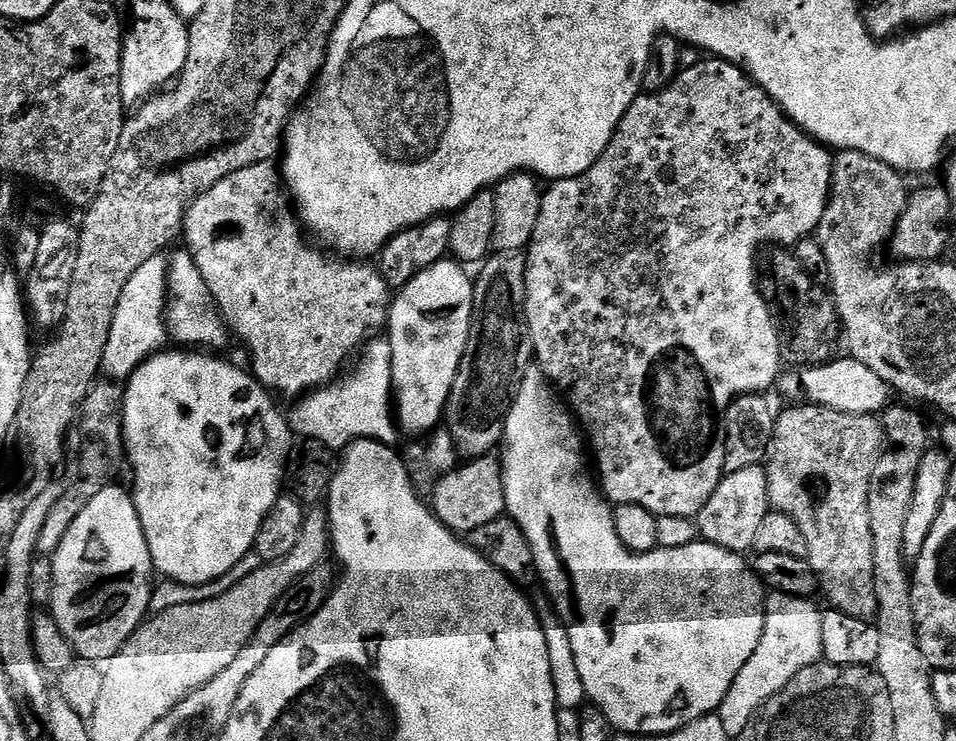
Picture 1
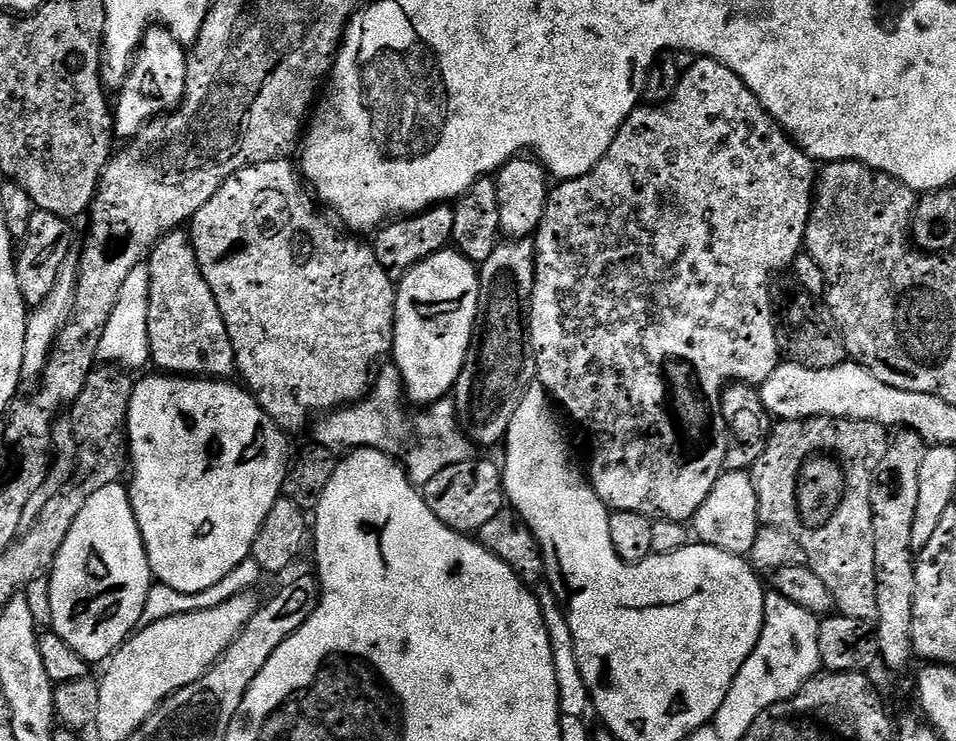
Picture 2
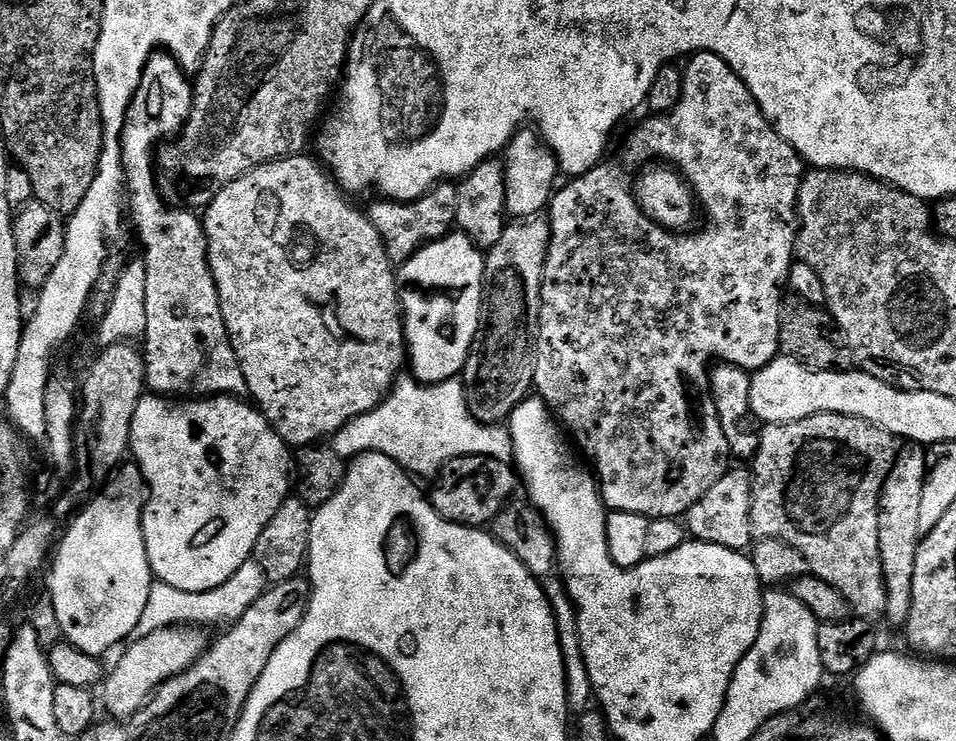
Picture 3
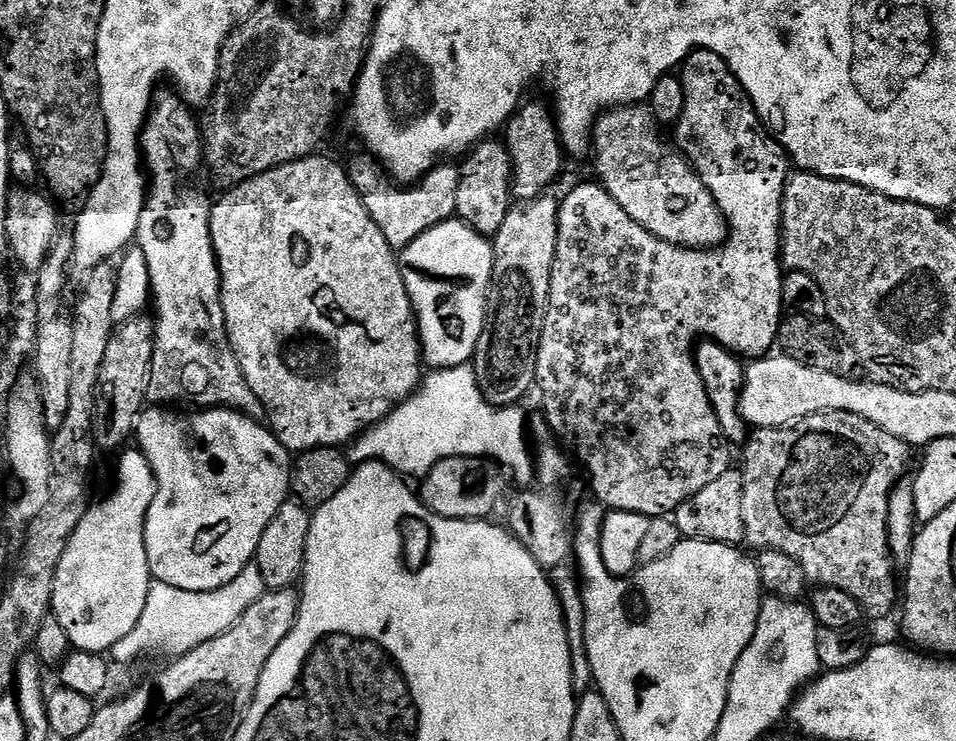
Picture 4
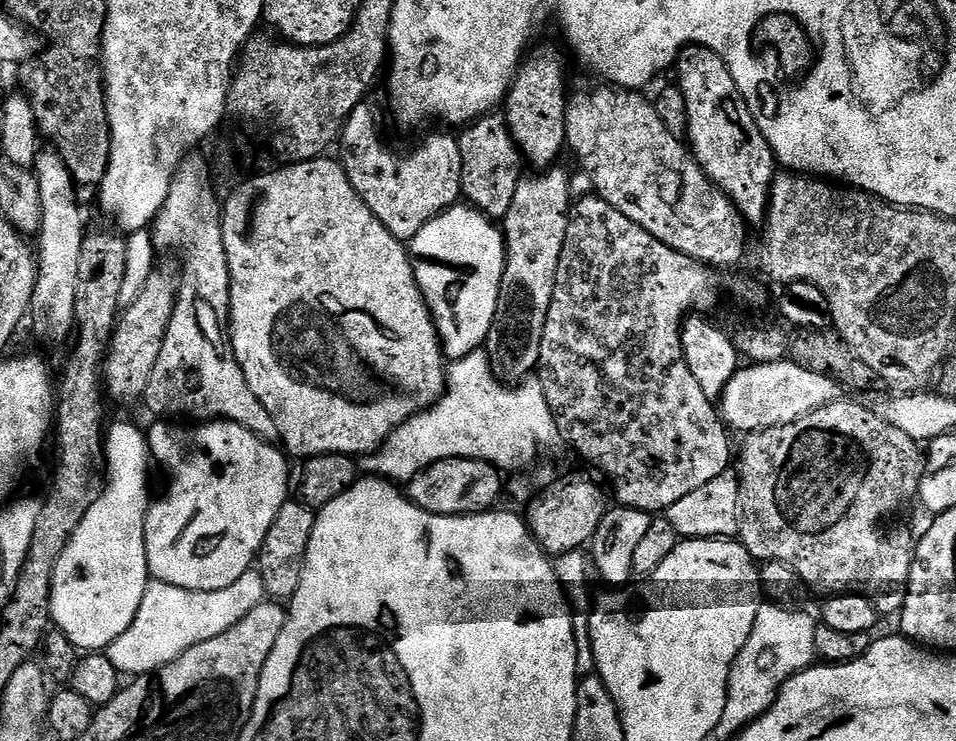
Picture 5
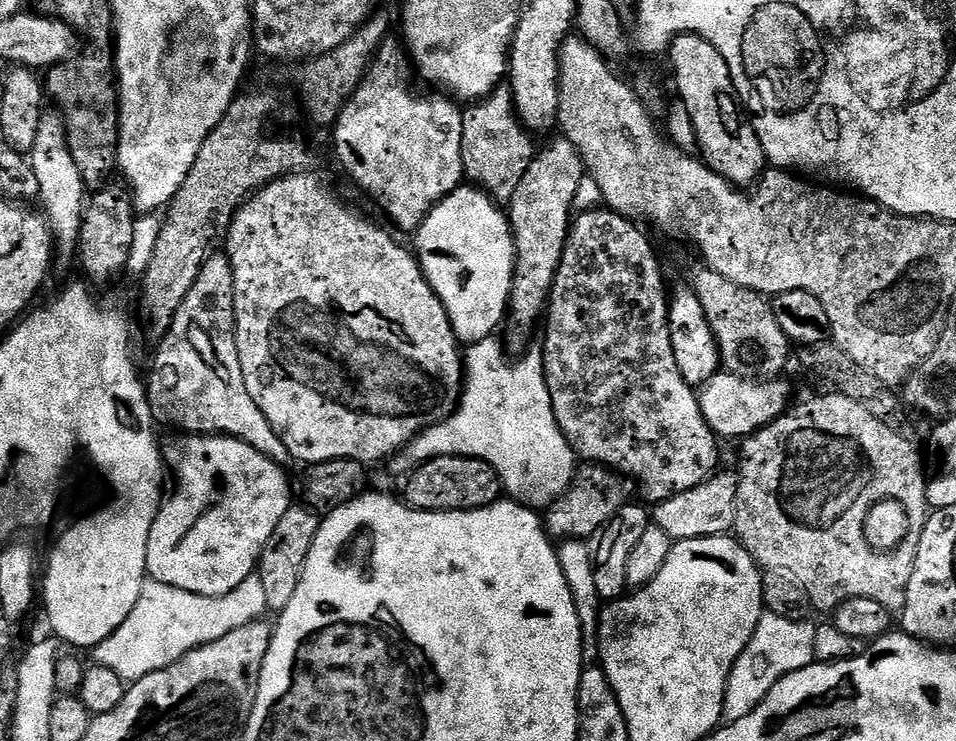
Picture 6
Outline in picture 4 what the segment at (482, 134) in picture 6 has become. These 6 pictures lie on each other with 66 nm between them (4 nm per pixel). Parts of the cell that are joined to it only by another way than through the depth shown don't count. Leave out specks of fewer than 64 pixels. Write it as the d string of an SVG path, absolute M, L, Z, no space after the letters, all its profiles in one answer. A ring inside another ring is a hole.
M485 138L470 149L459 165L458 206L456 216L479 236L493 238L502 230L506 214L512 209L512 159L507 147L499 139Z

